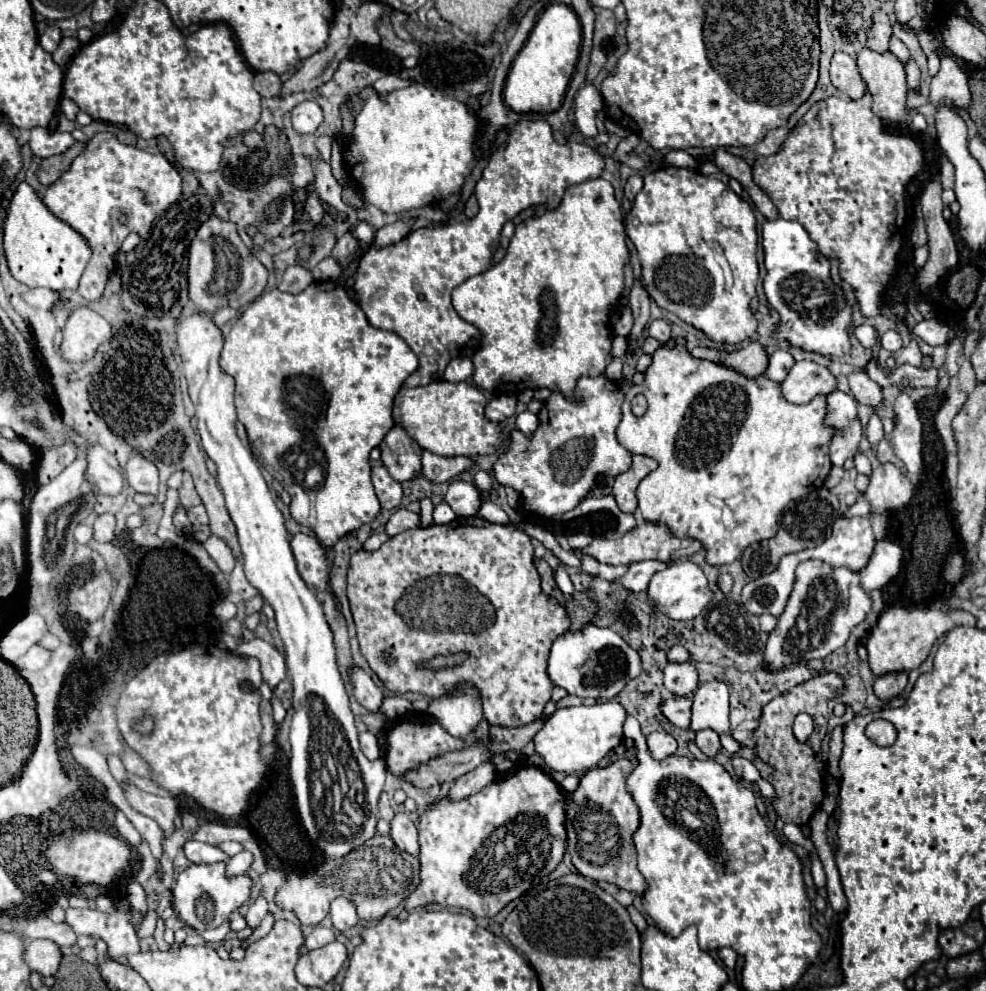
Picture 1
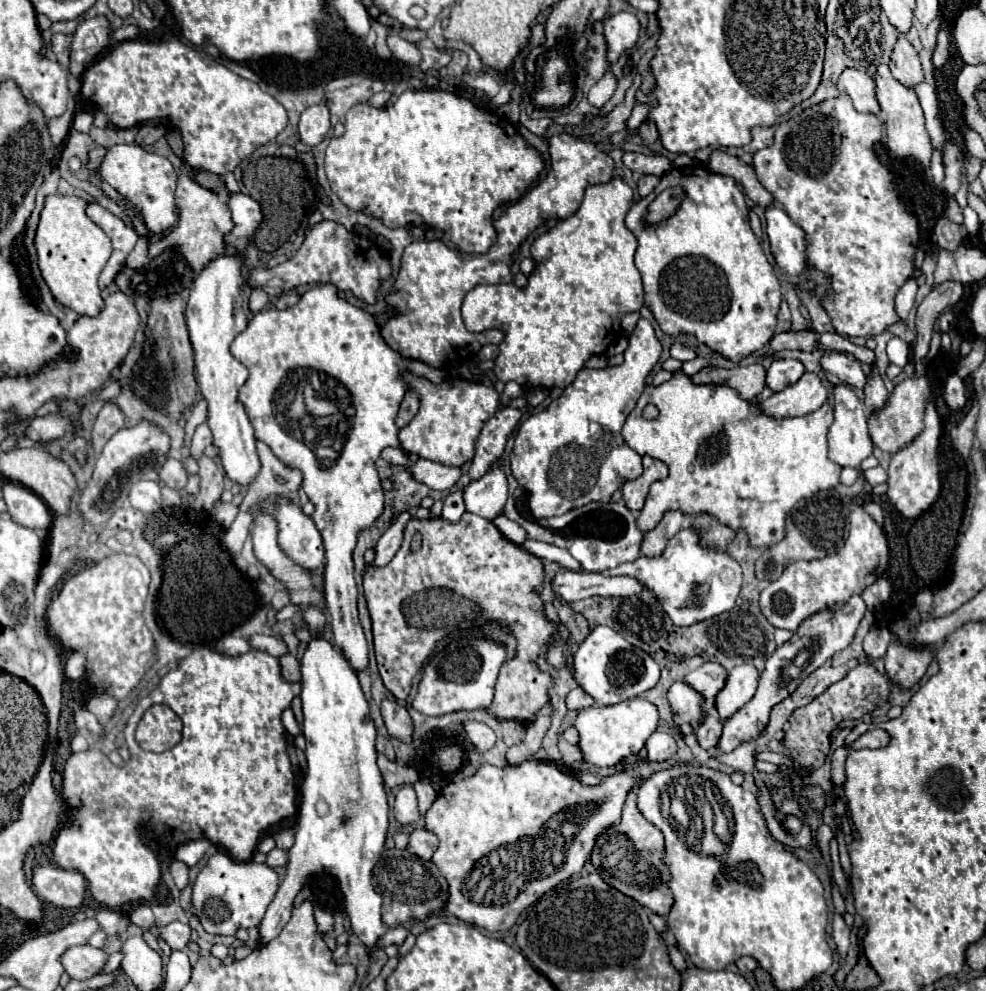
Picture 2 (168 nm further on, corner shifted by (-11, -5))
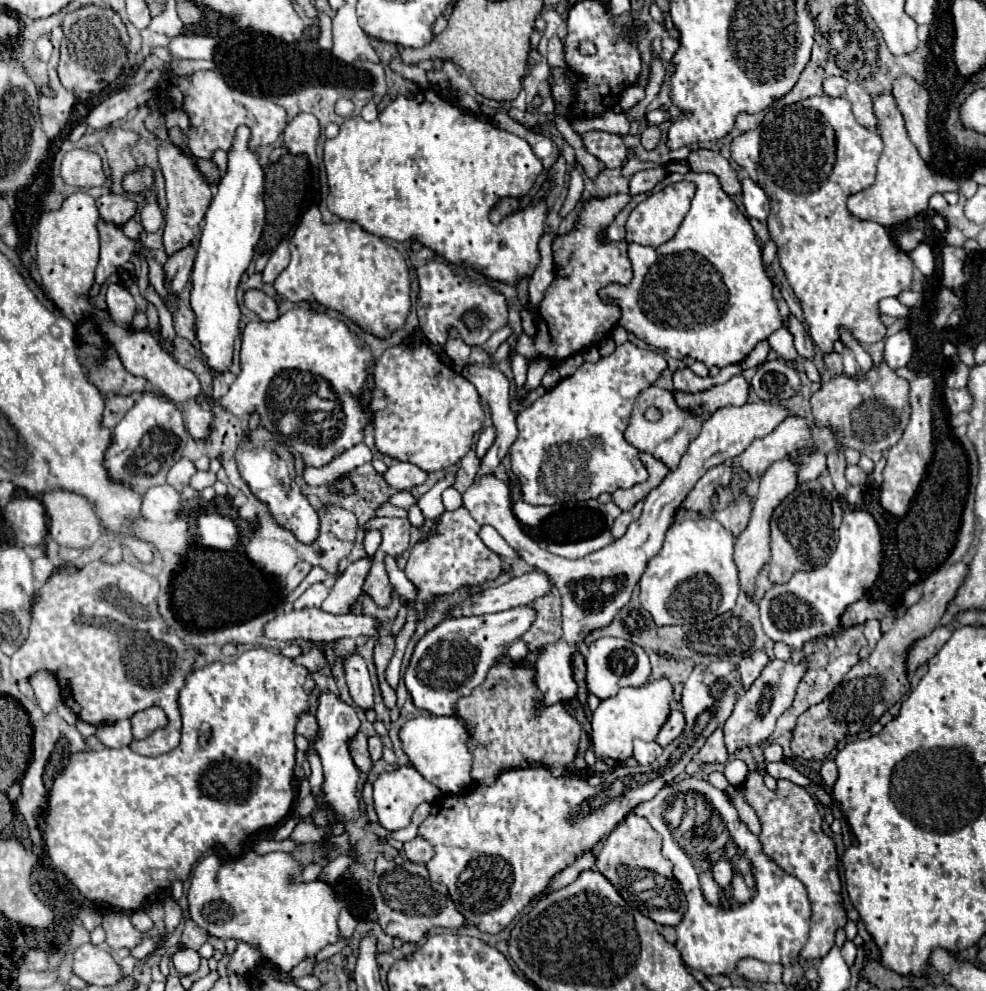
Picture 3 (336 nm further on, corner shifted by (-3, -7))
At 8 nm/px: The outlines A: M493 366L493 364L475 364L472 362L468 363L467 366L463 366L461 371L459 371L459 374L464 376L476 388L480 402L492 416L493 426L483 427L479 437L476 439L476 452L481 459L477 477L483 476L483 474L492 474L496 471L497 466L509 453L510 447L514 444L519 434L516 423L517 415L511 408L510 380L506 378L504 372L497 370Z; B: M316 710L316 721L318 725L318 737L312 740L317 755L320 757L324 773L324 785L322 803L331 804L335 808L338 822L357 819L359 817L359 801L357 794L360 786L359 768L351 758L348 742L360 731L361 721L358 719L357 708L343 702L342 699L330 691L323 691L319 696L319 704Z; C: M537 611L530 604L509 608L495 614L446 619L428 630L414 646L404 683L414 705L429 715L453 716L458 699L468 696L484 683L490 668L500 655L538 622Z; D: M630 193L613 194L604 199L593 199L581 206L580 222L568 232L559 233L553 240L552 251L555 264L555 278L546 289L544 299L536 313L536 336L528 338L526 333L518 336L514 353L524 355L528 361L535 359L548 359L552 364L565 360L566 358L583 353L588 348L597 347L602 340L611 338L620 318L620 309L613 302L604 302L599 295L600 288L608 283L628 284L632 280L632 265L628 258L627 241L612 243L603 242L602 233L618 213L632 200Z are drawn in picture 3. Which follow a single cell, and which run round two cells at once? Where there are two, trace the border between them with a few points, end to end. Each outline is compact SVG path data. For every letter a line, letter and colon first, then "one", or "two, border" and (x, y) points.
A: two, border (493, 426), (495, 431), (493, 442), (480, 458)
B: one
C: one
D: one

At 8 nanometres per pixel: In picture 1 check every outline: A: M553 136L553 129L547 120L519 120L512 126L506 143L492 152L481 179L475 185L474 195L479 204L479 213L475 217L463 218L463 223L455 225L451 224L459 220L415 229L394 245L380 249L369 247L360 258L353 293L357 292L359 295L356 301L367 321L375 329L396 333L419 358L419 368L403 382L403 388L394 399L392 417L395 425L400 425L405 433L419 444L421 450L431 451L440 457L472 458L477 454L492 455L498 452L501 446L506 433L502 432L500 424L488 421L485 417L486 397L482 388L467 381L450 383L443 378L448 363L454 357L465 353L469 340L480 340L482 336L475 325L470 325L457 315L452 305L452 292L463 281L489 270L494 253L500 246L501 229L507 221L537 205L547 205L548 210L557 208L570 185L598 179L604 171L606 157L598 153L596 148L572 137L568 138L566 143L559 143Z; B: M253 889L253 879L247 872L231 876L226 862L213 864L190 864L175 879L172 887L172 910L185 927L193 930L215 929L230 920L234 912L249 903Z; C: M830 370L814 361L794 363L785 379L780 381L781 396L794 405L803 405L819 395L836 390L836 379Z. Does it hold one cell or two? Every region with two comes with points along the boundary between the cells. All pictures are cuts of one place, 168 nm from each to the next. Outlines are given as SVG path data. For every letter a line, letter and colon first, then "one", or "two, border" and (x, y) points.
A: two, border (442, 378), (433, 379), (424, 385), (403, 387)
B: one
C: one

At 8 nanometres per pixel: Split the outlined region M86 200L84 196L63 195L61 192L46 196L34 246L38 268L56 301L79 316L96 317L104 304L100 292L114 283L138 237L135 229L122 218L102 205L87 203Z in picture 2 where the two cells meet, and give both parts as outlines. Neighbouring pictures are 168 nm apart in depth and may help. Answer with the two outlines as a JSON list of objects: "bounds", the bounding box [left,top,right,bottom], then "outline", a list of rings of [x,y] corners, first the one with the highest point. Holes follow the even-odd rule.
[{"bounds":[34,192,113,317],"outline":[[[61,192],[46,196],[34,246],[38,268],[56,301],[79,316],[96,317],[104,304],[98,284],[99,274],[108,263],[113,249],[110,238],[86,215],[86,200],[84,196],[63,195]]]},{"bounds":[85,203,138,291],"outline":[[[87,203],[85,211],[88,218],[110,238],[113,249],[108,263],[104,265],[104,269],[99,274],[98,284],[102,291],[110,283],[114,283],[116,276],[125,266],[129,252],[137,243],[138,237],[135,229],[98,203]]]}]

